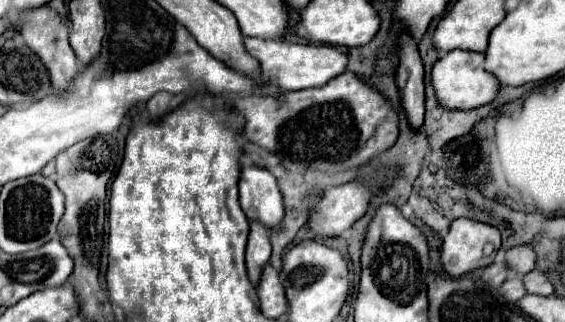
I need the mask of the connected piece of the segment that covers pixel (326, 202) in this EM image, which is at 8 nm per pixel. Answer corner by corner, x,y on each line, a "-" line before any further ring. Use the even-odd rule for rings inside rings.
358,181
328,189
318,201
318,205
310,211
310,231
320,241
340,237
366,213
370,197
370,187

